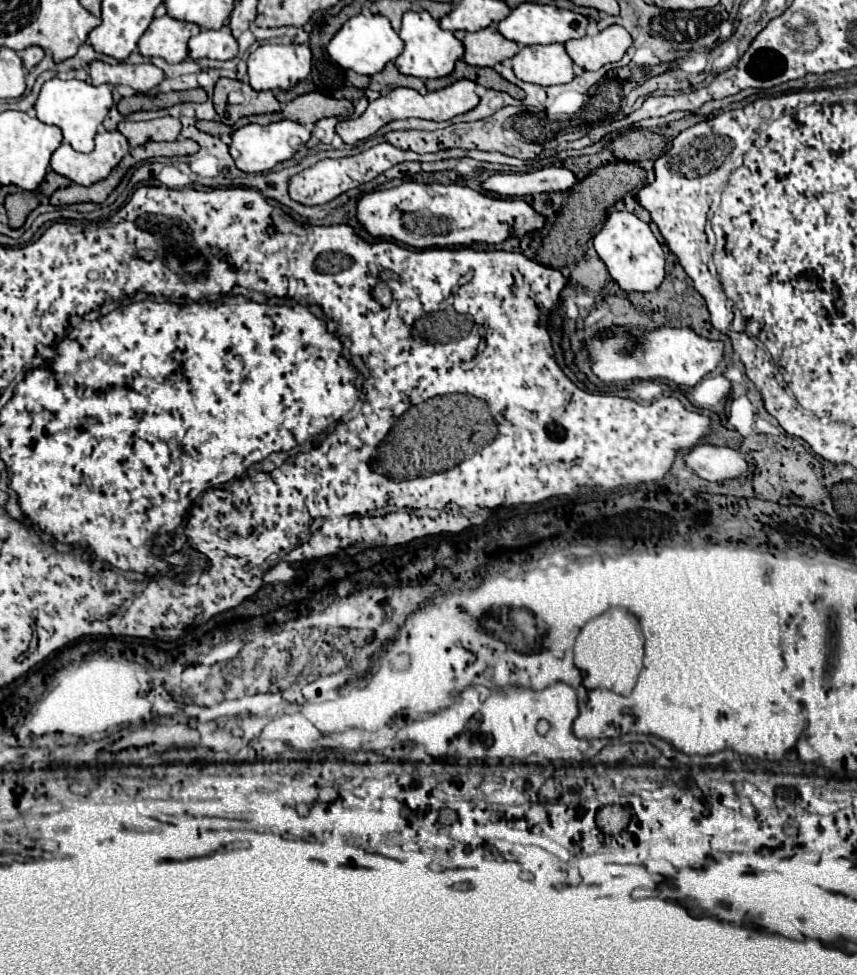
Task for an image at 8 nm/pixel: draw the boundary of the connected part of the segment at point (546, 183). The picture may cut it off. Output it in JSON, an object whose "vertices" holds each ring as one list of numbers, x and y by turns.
{"vertices":[[547,167,533,173,499,173,491,175,483,189,499,193,501,197,523,197,535,193,561,193,569,191,577,183,577,177,565,167]]}

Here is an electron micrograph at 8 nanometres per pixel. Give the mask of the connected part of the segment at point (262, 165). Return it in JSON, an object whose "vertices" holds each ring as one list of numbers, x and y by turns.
{"vertices":[[279,121,279,123,269,123,265,127,245,125,245,127,237,129,231,135,231,139,233,141,229,145,229,153,231,153,237,169,241,169,245,173,263,173,263,171,271,171,277,163,293,159,293,155,299,151,299,147,311,139,311,133,301,123]]}

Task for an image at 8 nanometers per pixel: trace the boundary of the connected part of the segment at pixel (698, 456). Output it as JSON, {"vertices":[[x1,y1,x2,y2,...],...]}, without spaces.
{"vertices":[[695,445,685,453,685,463,705,481,727,481,737,479,747,471,747,461,741,453,729,447]]}

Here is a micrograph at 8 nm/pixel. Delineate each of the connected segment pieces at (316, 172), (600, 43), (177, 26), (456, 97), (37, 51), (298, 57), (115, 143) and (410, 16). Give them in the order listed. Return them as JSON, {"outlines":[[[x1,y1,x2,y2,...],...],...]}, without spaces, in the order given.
{"outlines":[[[379,143,359,155,353,157,341,157,341,159,323,159,317,165,297,173,291,181,289,181,289,195,293,201,303,203,303,205,323,205,329,203,331,199,339,197,341,193,355,189,371,179,375,179,377,175,381,175,383,171,391,169,397,163,403,161,441,161,441,159,461,159,461,157,471,157,477,161,489,161,489,163,503,163,503,165,523,165,523,161,515,159,515,157,507,157,503,153,485,153,485,151,463,151,463,149,447,149,447,151,439,151,439,153,427,153,427,155,419,155,415,151,403,151,397,149,389,143]],[[611,25,595,37,585,35,581,39,571,39,565,43,567,55,583,71,597,71,607,63,621,61,629,47,631,35,619,25]],[[169,15,151,21,145,35,139,39,139,53,143,57,161,57,167,63,187,59,187,41,193,35,193,25,177,21]],[[469,79,455,81,453,85,449,85,449,87,441,89,441,91,431,91,427,95,419,95,417,91,407,89,407,87,397,87,397,89,389,91,387,95,381,95,377,101,371,101,367,111,361,117,339,121,337,123,337,133,347,145,355,145,359,141,369,139,383,125,387,125,389,121,395,121,395,119,411,119,411,117,415,117,415,119,429,119,429,121,447,121,447,119,453,119,453,117,457,117,461,113,473,111,477,105,479,105,479,97,475,93,475,83,469,81]],[[27,47,19,55,21,55,21,61,23,61,23,67,29,71,45,57,45,51,41,51,41,47]],[[259,45,247,59,249,85,255,91,287,91,311,73,309,45]],[[101,131,95,135,95,149,91,153,79,153,73,147,69,147,67,143,61,143,51,157,51,169,55,173,71,179,77,185,89,187,89,185,105,179,109,175,109,171,113,171,113,167,117,167,117,163,125,157,127,151,129,151,129,143,119,131]],[[421,11,421,13,405,13,403,15,403,25,401,25,401,31,399,31,401,39,405,41,405,49,403,53,393,61,395,67,403,73,403,75,411,75,411,77,419,77,419,79,439,79,439,77,447,77,455,63,459,59,463,59,463,53,465,53,465,47,463,43,451,33,451,31,443,31,439,27,439,23,427,13,427,11]]]}

